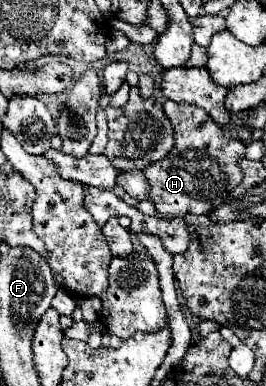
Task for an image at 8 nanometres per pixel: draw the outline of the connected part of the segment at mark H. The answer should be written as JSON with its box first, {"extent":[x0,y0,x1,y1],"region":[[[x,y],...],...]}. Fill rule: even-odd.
{"extent":[144,99,246,217],"region":[[[166,99],[164,113],[174,125],[176,145],[166,159],[160,159],[144,169],[144,175],[150,181],[150,199],[160,217],[210,213],[214,207],[218,207],[218,203],[226,203],[230,191],[242,183],[238,159],[244,159],[246,145],[238,145],[238,141],[230,139],[230,135],[198,107]]]}

